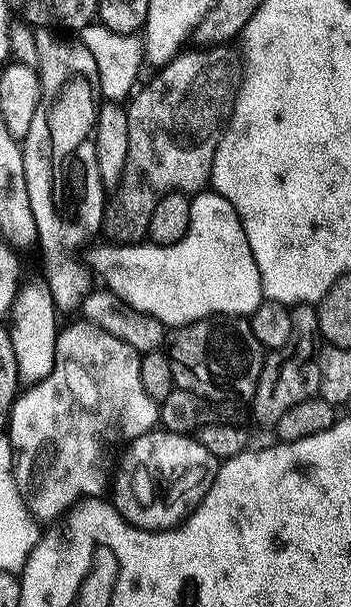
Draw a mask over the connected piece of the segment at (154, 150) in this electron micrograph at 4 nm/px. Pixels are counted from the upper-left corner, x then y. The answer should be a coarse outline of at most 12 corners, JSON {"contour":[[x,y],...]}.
{"contour":[[172,58],[128,103],[127,164],[103,234],[148,235],[163,196],[213,172],[243,62]]}

